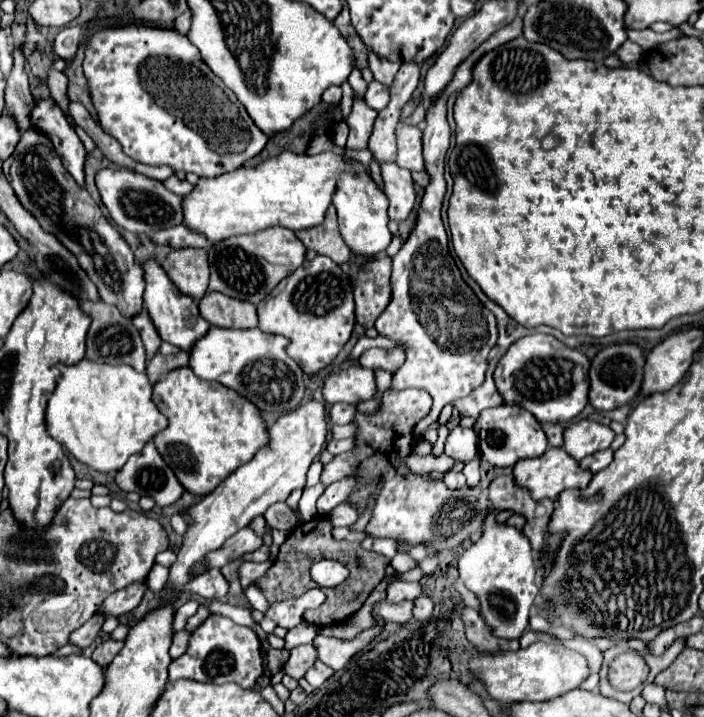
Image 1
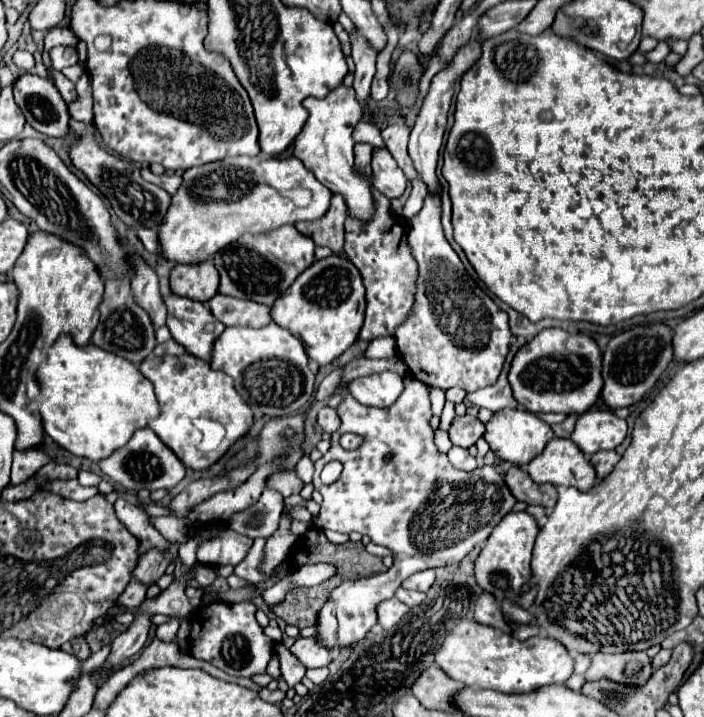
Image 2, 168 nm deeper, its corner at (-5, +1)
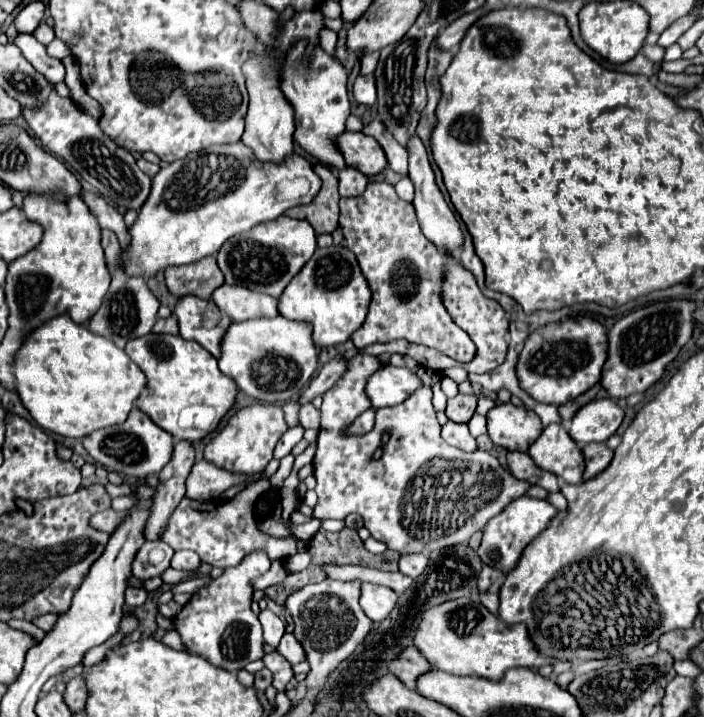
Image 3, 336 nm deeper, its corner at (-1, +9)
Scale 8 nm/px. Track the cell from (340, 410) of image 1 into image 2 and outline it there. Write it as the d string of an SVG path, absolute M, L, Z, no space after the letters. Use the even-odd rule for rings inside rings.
M325 406L317 414L317 424L321 426L323 432L329 432L331 434L331 432L335 432L339 428L339 416L337 416L337 412L333 408Z

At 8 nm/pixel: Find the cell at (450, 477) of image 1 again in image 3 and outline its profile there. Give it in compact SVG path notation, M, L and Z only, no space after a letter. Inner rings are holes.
M447 422L441 430L441 436L447 444L463 450L463 452L473 452L477 450L475 446L475 438L469 434L467 424L455 424L455 422Z

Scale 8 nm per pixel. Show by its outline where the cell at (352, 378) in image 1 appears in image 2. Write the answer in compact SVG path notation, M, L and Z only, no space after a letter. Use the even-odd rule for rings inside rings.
M381 372L381 374L371 374L353 380L347 390L353 394L357 402L365 406L385 408L399 398L403 388L405 388L403 376L395 372Z

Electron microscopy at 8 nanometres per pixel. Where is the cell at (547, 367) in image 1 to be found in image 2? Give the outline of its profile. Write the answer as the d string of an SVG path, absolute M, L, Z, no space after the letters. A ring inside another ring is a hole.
M547 328L515 354L509 382L515 400L529 412L583 414L597 402L603 386L601 350L591 338L569 334L561 328Z

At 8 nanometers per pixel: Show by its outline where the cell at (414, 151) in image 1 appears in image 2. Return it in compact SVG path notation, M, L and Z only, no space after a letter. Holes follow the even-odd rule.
M393 124L387 126L385 130L381 130L385 148L391 152L391 156L395 158L395 162L399 164L399 168L403 170L403 174L407 176L407 180L413 180L417 176L413 162L407 154L407 142L409 142L409 128L405 124Z

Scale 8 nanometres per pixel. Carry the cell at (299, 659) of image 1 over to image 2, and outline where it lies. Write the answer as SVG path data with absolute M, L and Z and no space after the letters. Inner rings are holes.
M277 644L275 652L277 652L277 656L279 656L281 678L287 682L289 688L293 688L293 686L299 684L301 678L305 676L305 666L285 648L285 644Z

